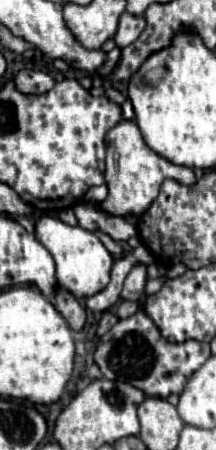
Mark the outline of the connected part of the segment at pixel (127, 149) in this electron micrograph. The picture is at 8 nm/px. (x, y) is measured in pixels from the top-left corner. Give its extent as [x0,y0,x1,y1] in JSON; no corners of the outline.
[99,120,197,218]

